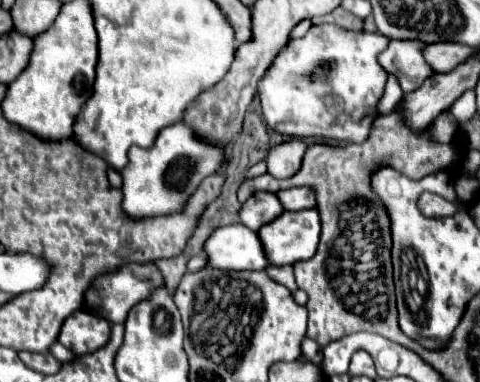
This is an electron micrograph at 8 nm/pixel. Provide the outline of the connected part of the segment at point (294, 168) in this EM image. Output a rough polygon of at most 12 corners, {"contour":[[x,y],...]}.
{"contour":[[302,140],[272,146],[268,172],[278,178],[300,170],[306,148]]}

